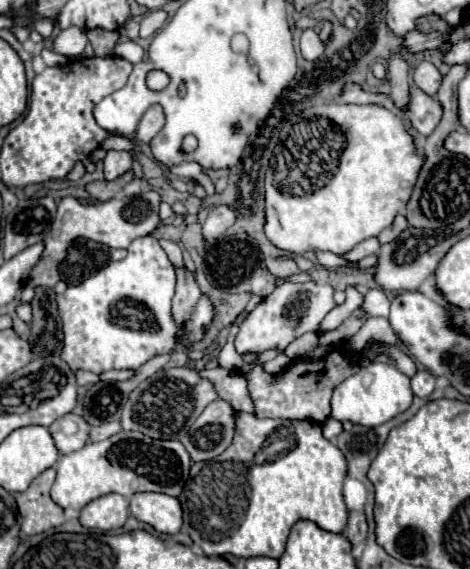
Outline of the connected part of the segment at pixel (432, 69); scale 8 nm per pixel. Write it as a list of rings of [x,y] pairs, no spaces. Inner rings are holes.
[[[420,62],[416,68],[414,68],[414,84],[424,90],[426,94],[434,96],[440,88],[440,82],[442,82],[442,74],[438,72],[438,68],[430,62]]]

